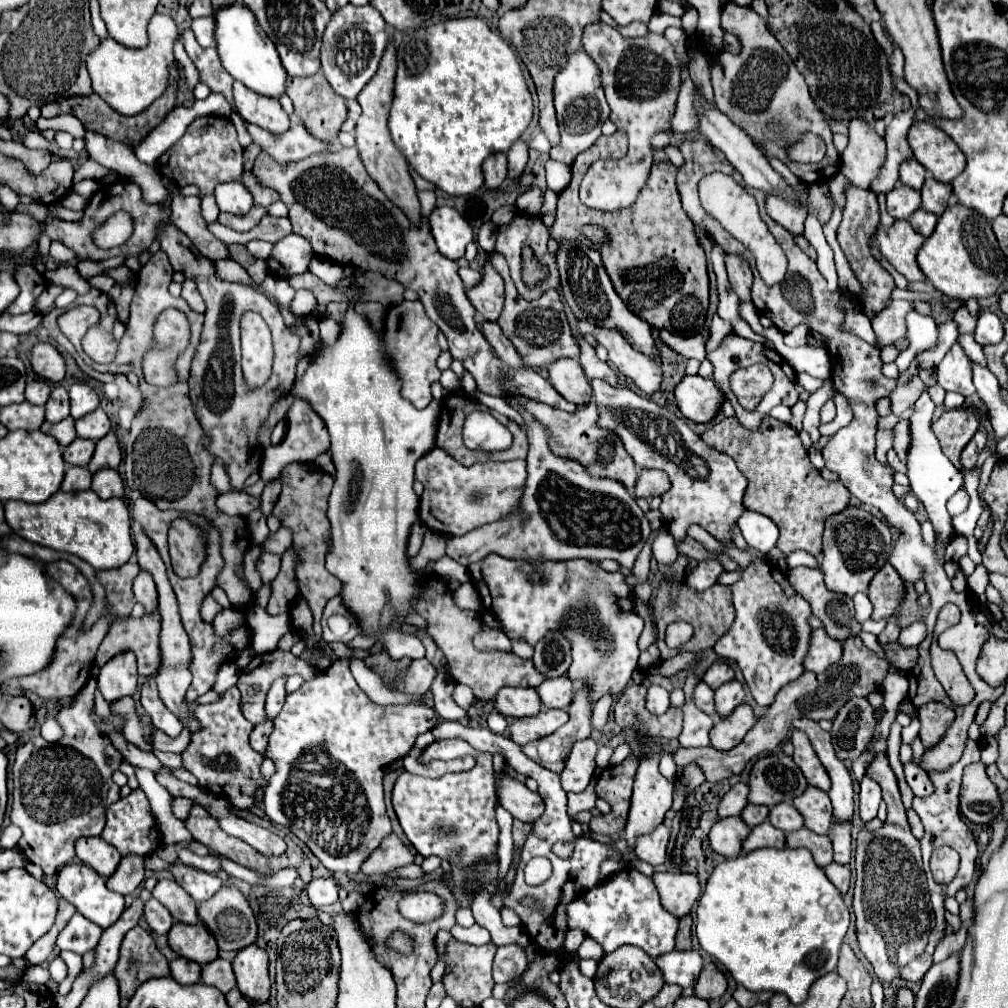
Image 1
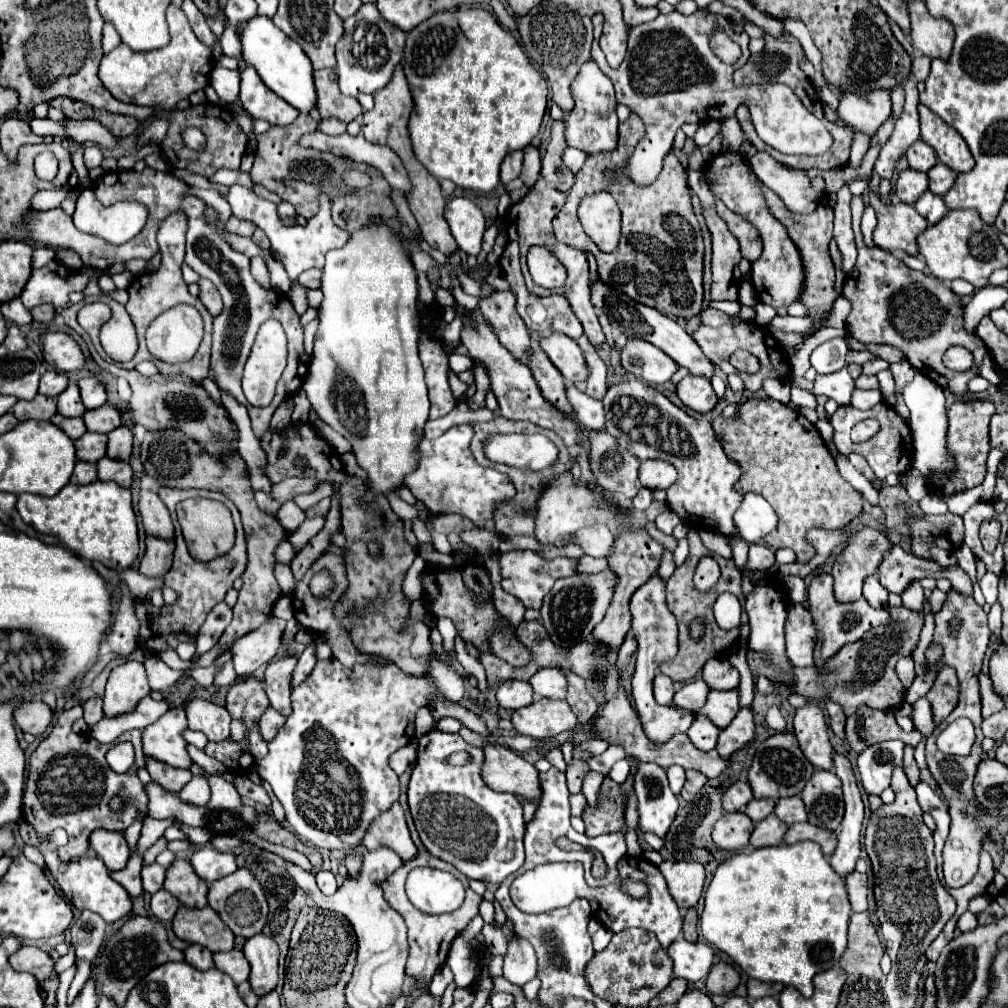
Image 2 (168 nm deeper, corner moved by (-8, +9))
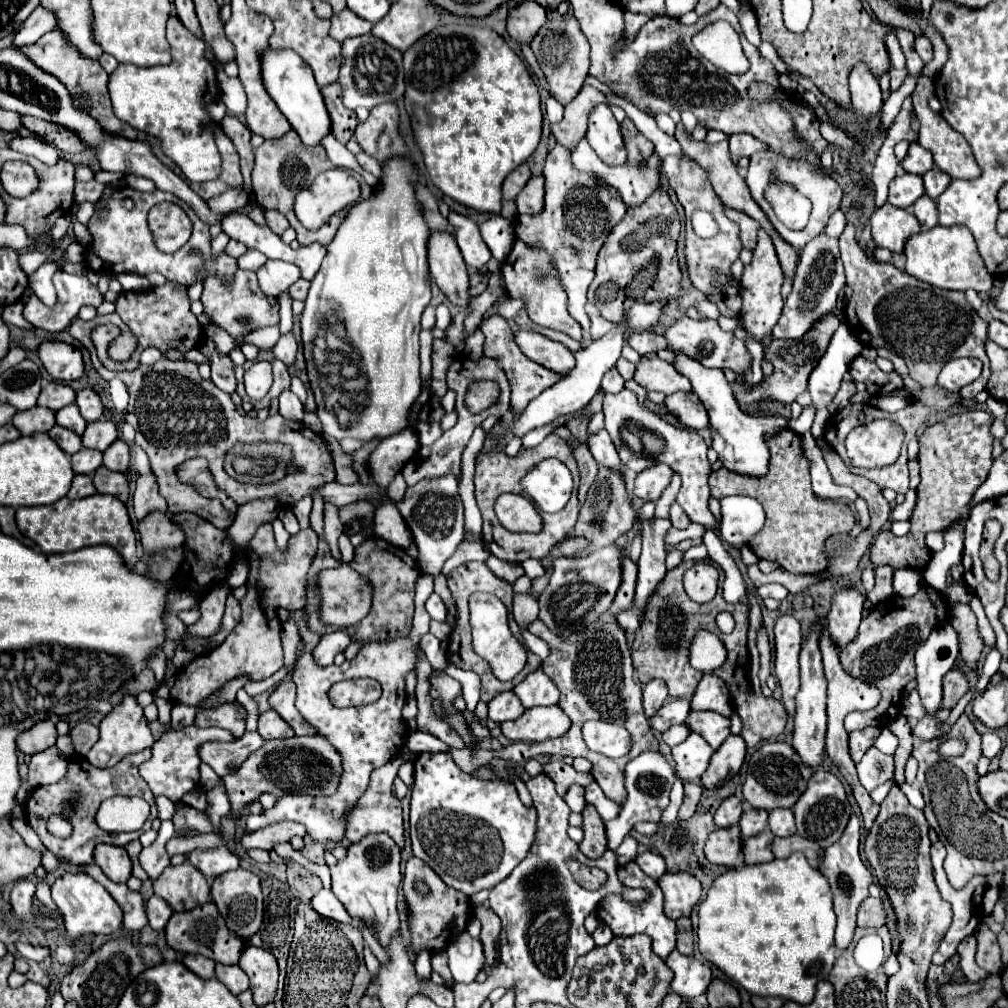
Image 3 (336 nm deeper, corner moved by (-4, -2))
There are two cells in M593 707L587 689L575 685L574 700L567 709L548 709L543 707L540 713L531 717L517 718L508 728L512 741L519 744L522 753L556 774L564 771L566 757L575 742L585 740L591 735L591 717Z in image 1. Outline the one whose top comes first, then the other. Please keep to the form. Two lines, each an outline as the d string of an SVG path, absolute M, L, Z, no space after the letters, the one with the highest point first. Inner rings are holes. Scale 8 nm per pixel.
M575 685L574 700L567 708L568 722L556 732L522 746L522 753L547 770L561 774L575 742L591 736L592 710L587 689Z
M548 709L531 717L517 718L508 728L508 735L520 747L556 732L569 719L567 709Z

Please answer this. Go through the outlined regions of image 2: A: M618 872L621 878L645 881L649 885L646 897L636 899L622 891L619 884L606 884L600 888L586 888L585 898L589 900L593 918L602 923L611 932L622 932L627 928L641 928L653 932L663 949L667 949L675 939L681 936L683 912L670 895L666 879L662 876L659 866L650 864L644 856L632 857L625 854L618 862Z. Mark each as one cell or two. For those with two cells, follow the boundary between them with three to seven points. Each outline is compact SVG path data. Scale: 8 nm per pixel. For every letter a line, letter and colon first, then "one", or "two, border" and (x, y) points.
A: one

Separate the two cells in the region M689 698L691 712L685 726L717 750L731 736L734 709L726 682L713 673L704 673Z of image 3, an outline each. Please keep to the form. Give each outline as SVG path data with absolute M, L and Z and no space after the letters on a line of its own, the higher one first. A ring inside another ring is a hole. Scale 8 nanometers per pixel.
M704 673L691 699L691 710L714 711L727 717L733 712L733 701L726 682L713 673Z
M691 710L685 726L691 732L698 733L714 750L731 736L731 717L723 716L719 712L710 710Z

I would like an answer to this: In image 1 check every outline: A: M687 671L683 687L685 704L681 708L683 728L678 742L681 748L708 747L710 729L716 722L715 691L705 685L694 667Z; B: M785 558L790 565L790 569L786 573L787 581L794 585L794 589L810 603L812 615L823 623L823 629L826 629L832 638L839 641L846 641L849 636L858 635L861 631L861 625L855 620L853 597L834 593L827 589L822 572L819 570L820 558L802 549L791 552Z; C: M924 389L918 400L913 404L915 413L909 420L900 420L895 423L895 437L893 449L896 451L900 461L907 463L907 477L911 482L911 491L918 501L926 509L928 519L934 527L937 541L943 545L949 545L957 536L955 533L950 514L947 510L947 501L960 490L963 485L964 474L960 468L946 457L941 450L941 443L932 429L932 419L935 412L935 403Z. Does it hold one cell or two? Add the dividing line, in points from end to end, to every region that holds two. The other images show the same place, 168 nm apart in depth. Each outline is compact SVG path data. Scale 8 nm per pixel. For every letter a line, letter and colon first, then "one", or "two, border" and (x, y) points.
A: two, border (702, 681), (693, 689), (694, 704), (705, 713), (715, 717)
B: two, border (818, 567), (798, 565), (790, 569)
C: two, border (909, 420), (910, 445), (906, 451), (907, 462)

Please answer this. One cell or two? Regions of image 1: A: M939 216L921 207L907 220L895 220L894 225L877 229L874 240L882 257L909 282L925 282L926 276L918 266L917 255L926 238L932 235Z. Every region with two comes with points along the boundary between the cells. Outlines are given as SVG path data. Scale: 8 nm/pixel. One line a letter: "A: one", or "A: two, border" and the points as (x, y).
A: two, border (907, 218), (907, 221), (925, 238)

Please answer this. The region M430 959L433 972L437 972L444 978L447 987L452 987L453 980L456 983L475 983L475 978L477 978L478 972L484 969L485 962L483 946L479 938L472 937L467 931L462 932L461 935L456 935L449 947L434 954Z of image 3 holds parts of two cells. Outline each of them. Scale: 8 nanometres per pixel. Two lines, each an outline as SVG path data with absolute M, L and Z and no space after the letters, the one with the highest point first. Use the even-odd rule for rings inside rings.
M464 931L461 935L455 936L453 943L446 948L446 952L448 952L448 966L453 980L456 983L475 983L475 978L477 978L478 972L484 969L485 962L483 946L479 938L474 938L467 931Z
M446 949L440 951L438 954L434 954L434 956L431 956L431 967L433 972L437 972L444 978L444 981L446 981L447 987L452 987L452 973L450 972L450 967L448 966L448 952L446 952Z

